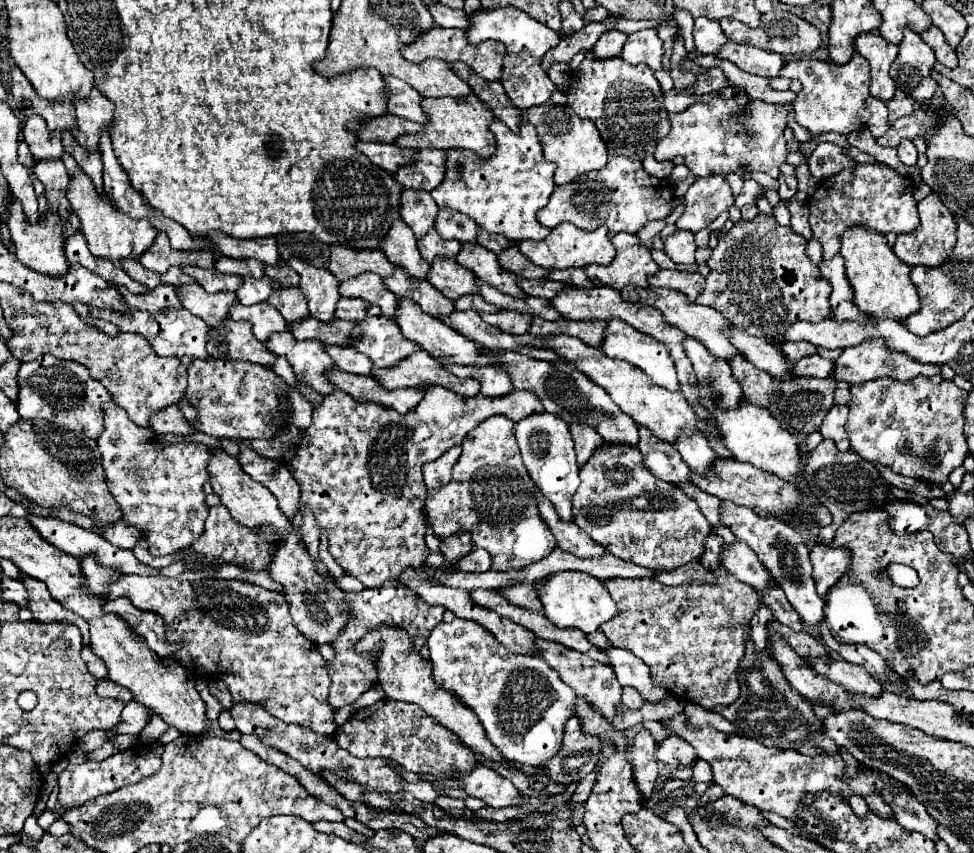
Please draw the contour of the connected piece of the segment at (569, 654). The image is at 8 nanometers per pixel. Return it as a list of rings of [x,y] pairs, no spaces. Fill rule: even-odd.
[[[538,638],[534,648],[542,652],[542,658],[546,660],[546,664],[550,668],[554,668],[560,674],[560,678],[580,698],[586,698],[586,702],[590,702],[590,706],[594,706],[598,710],[598,714],[602,714],[602,718],[606,718],[608,722],[614,722],[614,718],[618,716],[618,708],[622,704],[622,686],[618,684],[616,674],[610,666],[606,666],[602,662],[596,662],[586,654],[580,654],[576,650],[570,650],[566,646],[560,646],[556,642],[546,642],[546,640],[540,640],[540,638]]]

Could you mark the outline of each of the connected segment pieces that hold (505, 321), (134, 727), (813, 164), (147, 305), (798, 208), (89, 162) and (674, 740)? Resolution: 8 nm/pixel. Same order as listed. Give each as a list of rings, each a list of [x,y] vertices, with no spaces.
[[[500,310],[496,314],[480,314],[484,322],[498,326],[502,332],[508,334],[526,334],[530,330],[530,322],[534,316],[530,314],[522,314],[522,312],[514,312],[514,310]]]
[[[128,702],[122,710],[122,718],[118,728],[112,734],[140,734],[144,730],[144,726],[150,722],[152,710],[146,710],[146,706],[138,704],[138,702]]]
[[[818,144],[818,148],[808,158],[810,174],[816,180],[830,178],[830,176],[838,174],[842,168],[848,168],[848,166],[854,166],[854,164],[856,162],[852,158],[848,158],[844,154],[844,150],[836,144]]]
[[[120,286],[118,292],[124,296],[126,304],[134,310],[144,310],[150,314],[156,314],[162,310],[182,310],[182,302],[174,286],[158,286],[148,294],[130,294],[126,288]]]
[[[792,200],[792,206],[790,206],[790,216],[792,216],[792,230],[800,236],[804,236],[806,240],[812,240],[814,234],[812,230],[808,228],[808,206],[806,202],[798,202],[798,200]]]
[[[86,152],[86,154],[70,154],[78,166],[88,174],[88,178],[92,178],[92,182],[96,184],[96,190],[102,194],[102,198],[106,198],[106,202],[112,202],[102,188],[102,160],[98,152]]]
[[[668,736],[662,740],[656,748],[656,756],[660,762],[670,766],[690,766],[698,758],[696,750],[688,742],[682,742],[678,736]]]

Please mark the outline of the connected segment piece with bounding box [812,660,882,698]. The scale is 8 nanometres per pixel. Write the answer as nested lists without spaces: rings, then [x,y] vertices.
[[[814,660],[812,668],[824,678],[830,678],[830,682],[842,684],[848,694],[862,694],[868,698],[878,698],[878,694],[882,694],[882,686],[874,682],[862,666],[854,666],[846,660]]]

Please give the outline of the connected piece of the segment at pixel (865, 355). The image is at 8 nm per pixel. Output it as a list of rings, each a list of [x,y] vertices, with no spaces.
[[[870,340],[870,342],[862,342],[858,346],[850,346],[842,352],[842,356],[836,360],[836,368],[834,368],[834,380],[840,378],[840,380],[846,380],[850,384],[860,384],[860,382],[866,382],[866,380],[874,380],[874,378],[880,378],[880,376],[890,376],[894,380],[910,380],[918,374],[924,374],[924,376],[934,376],[934,374],[940,374],[940,368],[938,366],[930,366],[930,364],[920,364],[912,358],[908,358],[906,354],[900,354],[900,352],[888,352],[884,342],[882,340]]]

